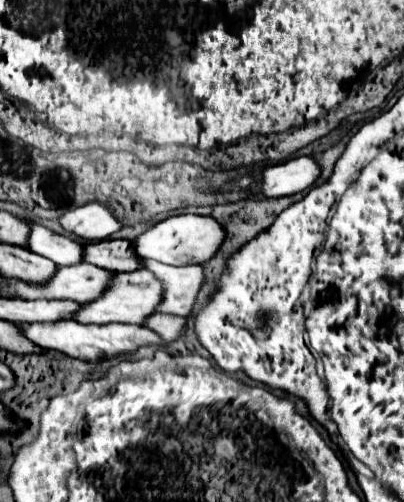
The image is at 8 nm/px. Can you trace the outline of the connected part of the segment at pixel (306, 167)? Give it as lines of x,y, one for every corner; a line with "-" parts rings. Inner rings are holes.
298,156
268,166
262,174
262,198
290,196
310,188
322,174
320,164
312,156

